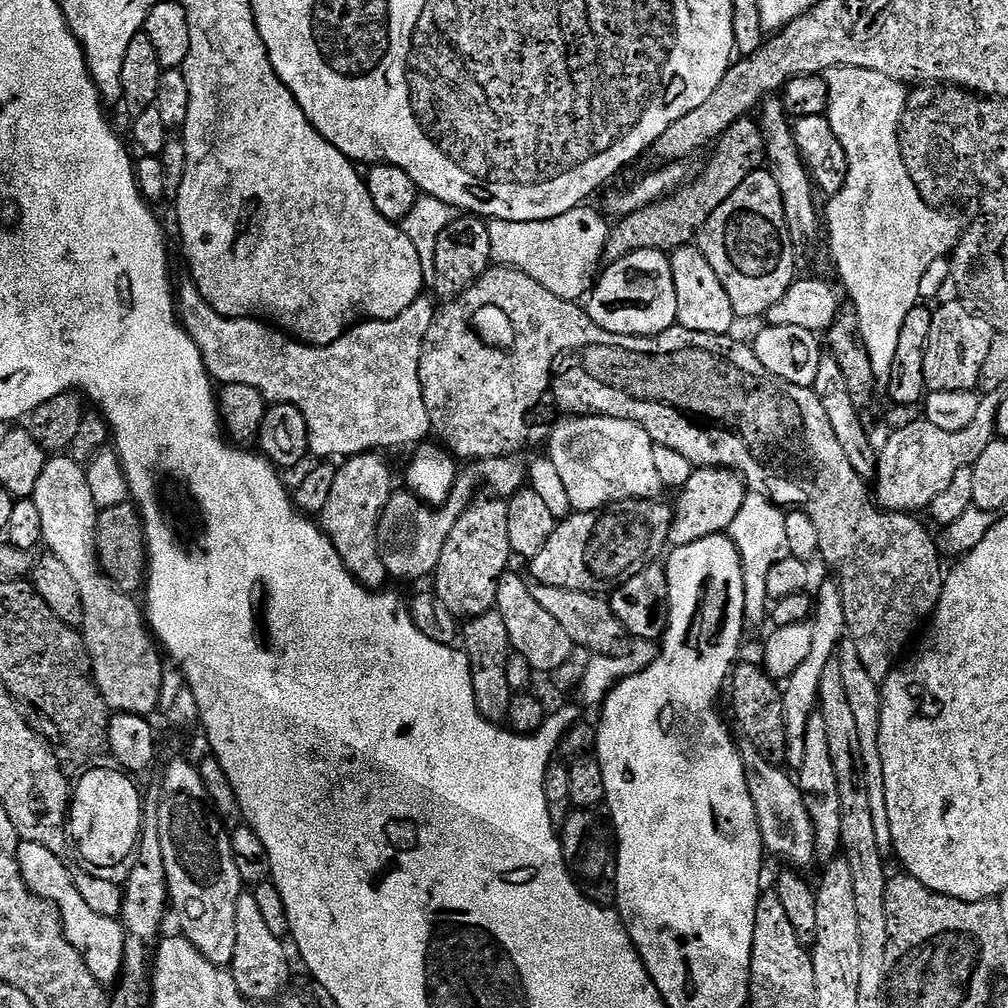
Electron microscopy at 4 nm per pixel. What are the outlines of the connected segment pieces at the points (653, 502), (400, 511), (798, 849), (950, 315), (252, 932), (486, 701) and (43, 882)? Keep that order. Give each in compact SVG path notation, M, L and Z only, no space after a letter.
M656 498L623 500L596 512L573 511L557 523L554 534L550 534L550 542L546 542L546 546L542 546L542 550L538 550L538 554L531 557L531 579L538 584L558 586L558 590L582 590L597 594L611 593L612 589L622 582L630 582L630 578L634 578L638 570L646 570L646 566L657 563L668 544L674 508L671 503L659 504L660 502Z
M499 456L489 460L481 460L459 473L456 484L448 495L446 503L435 508L424 503L411 490L393 491L390 502L384 508L376 537L380 543L380 557L386 566L389 577L400 580L420 580L423 576L431 577L438 566L438 558L442 558L442 546L446 546L446 538L458 522L458 518L468 509L477 495L479 484L489 484L491 491L500 498L510 498L526 484L525 465L516 463L511 456Z
M749 738L741 739L738 747L765 853L769 857L781 856L782 859L789 860L792 863L789 865L796 870L805 870L811 864L815 865L814 822L810 822L810 810L806 810L806 802L802 802L799 783L793 777L791 780L781 765L767 761Z
M967 303L944 304L933 311L930 338L926 346L924 383L928 392L970 392L979 385L982 362L990 351L992 323Z
M241 891L238 898L238 943L234 946L234 958L230 971L238 990L248 1000L275 1001L285 995L288 984L288 952L284 949L285 941L270 934L266 921L258 907L255 895L251 891Z
M490 611L481 616L471 617L462 628L462 651L472 663L472 685L478 710L493 722L507 721L510 714L510 702L514 695L510 681L506 678L508 658L514 649L510 634L506 634L506 621L498 611Z
M20 841L18 866L22 870L22 878L26 882L26 886L32 891L33 896L41 896L43 900L55 904L56 911L60 914L60 925L64 928L64 937L68 939L70 946L74 946L74 950L78 950L78 954L84 956L86 966L90 970L90 974L94 974L96 981L105 986L115 985L120 974L120 965L124 963L123 923L115 916L103 916L95 910L90 910L90 906L86 906L82 894L78 894L78 886L74 886L69 865L66 866L64 863L65 861L61 857L55 856L49 848L38 842Z

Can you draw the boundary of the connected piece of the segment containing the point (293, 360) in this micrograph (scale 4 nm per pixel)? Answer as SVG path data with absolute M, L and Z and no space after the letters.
M185 282L178 288L178 320L190 339L196 343L198 350L204 359L204 365L208 371L208 375L213 381L225 384L241 384L242 386L254 386L260 391L265 401L275 402L278 404L293 404L302 410L302 414L306 418L308 426L308 450L309 453L316 458L336 458L332 456L340 456L339 458L347 458L349 456L358 456L362 452L370 452L373 450L384 450L380 448L396 448L399 444L419 445L432 432L432 423L430 422L430 414L426 414L426 402L422 398L422 382L420 381L420 355L422 354L422 346L426 334L430 330L432 320L436 316L437 305L432 304L433 297L428 294L422 294L416 301L412 303L406 310L402 310L402 314L398 314L389 320L366 320L351 328L344 333L342 338L336 339L334 342L324 347L306 344L286 335L283 331L264 323L256 318L245 318L242 320L234 320L231 316L223 316L218 314L218 310L214 310L214 306L210 306L210 302L206 302L206 298L202 298L202 294L198 290L198 286L191 282Z

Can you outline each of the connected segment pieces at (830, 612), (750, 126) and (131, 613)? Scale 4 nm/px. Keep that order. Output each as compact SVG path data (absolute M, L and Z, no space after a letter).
M835 579L826 581L817 592L814 592L814 607L810 615L810 625L813 630L810 651L800 667L788 676L782 688L785 704L785 732L788 735L786 760L789 765L792 763L792 768L796 770L802 766L802 758L806 755L806 724L818 711L820 701L818 686L822 682L822 673L837 655L848 631L842 590Z
M752 118L734 122L730 130L726 130L711 149L712 157L704 168L704 173L687 186L681 186L674 192L668 193L653 204L632 212L628 216L619 217L611 225L608 233L609 261L621 260L638 250L658 250L671 253L673 250L693 243L706 226L710 214L750 178L750 174L761 171L766 164L766 132Z
M68 454L53 455L42 470L42 478L38 478L38 486L34 486L34 494L30 497L34 506L38 506L42 517L43 547L51 555L58 557L70 569L70 575L78 585L78 594L82 598L82 614L84 623L82 635L88 657L92 660L92 677L100 688L102 698L108 703L113 713L126 712L145 718L151 717L152 711L160 708L160 695L166 686L164 680L164 664L160 661L161 649L154 639L147 623L145 613L135 604L129 593L116 587L111 578L100 567L96 557L96 518L98 509L87 482L85 465L79 464Z

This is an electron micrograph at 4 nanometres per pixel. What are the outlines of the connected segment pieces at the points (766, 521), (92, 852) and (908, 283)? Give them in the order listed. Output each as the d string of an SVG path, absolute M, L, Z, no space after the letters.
M749 491L742 502L742 510L734 517L727 535L734 542L742 562L742 580L746 590L744 618L749 625L767 621L770 616L770 599L767 592L770 570L774 564L789 556L786 538L786 512L781 505L767 500L762 494Z
M89 767L80 785L74 788L74 816L80 821L74 832L74 848L84 856L124 856L135 853L140 843L142 807L140 792L131 775L123 770L107 772L104 768Z
M831 68L826 73L828 82L828 110L827 117L830 126L834 126L834 134L838 134L838 142L846 150L846 162L848 163L848 173L846 182L838 194L834 194L827 201L826 208L826 248L832 251L832 260L836 263L836 272L840 275L840 280L844 283L844 288L848 291L848 296L852 299L851 307L858 314L858 326L862 334L862 342L866 342L866 354L870 354L870 367L874 369L874 378L877 385L886 386L890 382L890 366L894 366L894 353L898 351L898 334L902 334L902 322L906 322L906 314L914 310L921 303L920 287L922 286L922 274L930 270L933 262L945 259L955 249L956 244L962 235L962 223L956 216L944 212L943 207L928 204L918 194L918 186L914 186L914 178L910 178L910 170L906 170L906 162L902 158L900 149L900 115L904 112L904 107L908 104L910 95L909 89L900 81L894 78L886 78L886 74L878 74L874 70L862 70L861 68Z

